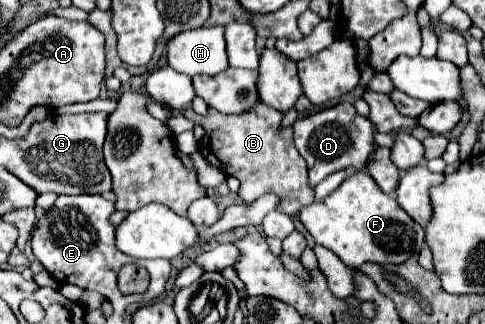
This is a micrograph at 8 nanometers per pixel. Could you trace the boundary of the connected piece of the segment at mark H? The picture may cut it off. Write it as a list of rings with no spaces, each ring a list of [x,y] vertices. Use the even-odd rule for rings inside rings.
[[[203,26],[185,30],[167,40],[169,66],[187,76],[217,74],[227,68],[223,26]]]

